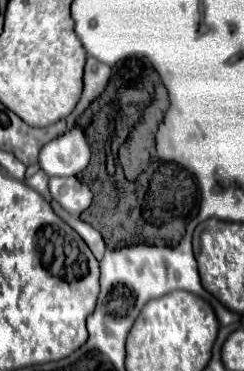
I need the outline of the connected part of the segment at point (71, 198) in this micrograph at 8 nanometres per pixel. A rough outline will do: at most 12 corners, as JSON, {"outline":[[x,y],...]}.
{"outline":[[50,177],[52,197],[70,213],[92,205],[76,177]]}

